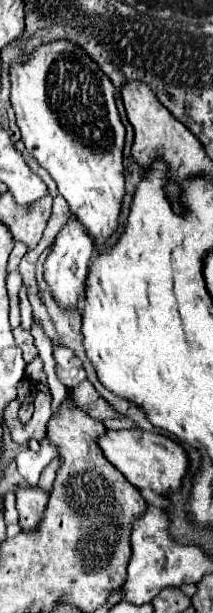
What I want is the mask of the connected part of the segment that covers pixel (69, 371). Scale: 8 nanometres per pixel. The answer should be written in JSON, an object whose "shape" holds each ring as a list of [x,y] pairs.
{"shape":[[[63,345],[55,347],[55,361],[57,361],[59,381],[67,389],[73,389],[75,385],[79,385],[87,377],[81,359],[69,347],[63,347]]]}

